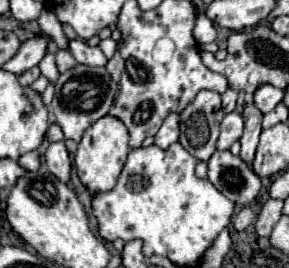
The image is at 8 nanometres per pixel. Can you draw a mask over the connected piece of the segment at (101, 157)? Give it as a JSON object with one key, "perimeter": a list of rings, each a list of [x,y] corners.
{"perimeter":[[[109,114],[99,118],[95,124],[91,124],[85,130],[85,134],[77,146],[77,152],[75,152],[75,168],[77,168],[81,182],[91,192],[111,190],[117,182],[117,176],[123,170],[123,162],[125,162],[129,150],[131,150],[129,148],[129,134],[127,134],[127,128],[123,126],[123,122],[119,122],[119,118],[109,116]]]}

